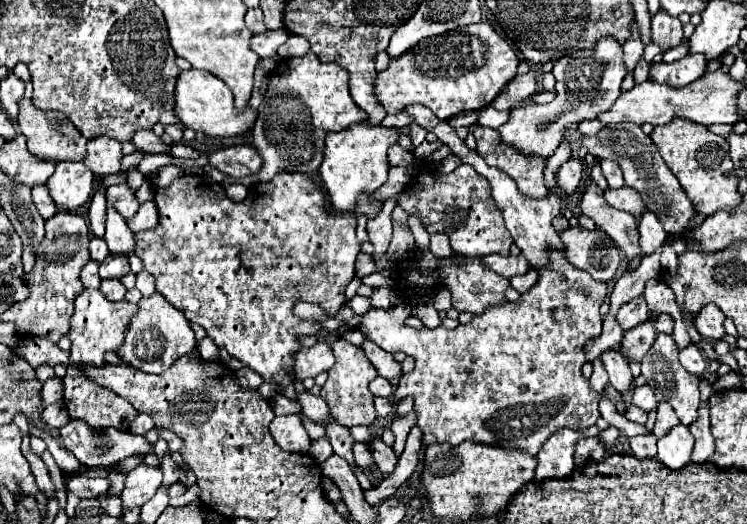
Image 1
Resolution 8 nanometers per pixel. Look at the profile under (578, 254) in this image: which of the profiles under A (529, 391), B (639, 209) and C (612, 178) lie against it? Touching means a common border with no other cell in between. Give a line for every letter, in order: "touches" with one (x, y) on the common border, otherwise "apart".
A: touches (584, 271)
B: apart
C: apart

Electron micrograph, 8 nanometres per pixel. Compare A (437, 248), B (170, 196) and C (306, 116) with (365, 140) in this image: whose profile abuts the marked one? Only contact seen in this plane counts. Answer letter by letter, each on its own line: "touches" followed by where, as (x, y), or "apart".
A: apart
B: touches (342, 214)
C: touches (324, 142)

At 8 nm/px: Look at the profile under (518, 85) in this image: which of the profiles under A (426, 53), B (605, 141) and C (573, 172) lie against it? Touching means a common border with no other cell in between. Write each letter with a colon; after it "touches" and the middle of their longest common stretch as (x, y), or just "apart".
A: touches (503, 87)
B: apart
C: apart

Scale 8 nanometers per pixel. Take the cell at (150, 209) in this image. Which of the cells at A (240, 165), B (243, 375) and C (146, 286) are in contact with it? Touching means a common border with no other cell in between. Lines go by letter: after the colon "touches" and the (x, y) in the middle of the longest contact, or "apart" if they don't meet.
A: apart
B: apart
C: apart

